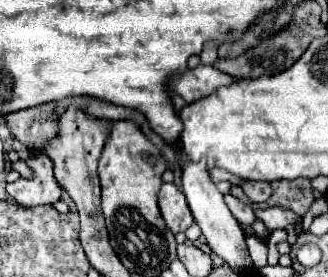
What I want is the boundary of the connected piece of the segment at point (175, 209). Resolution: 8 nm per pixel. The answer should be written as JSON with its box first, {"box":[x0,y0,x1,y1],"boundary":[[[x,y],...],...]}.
{"box":[159,184,195,234],"boundary":[[[163,184],[159,190],[161,216],[173,234],[185,232],[195,222],[189,212],[187,200],[183,200],[183,198],[185,198],[183,192],[175,184]]]}

